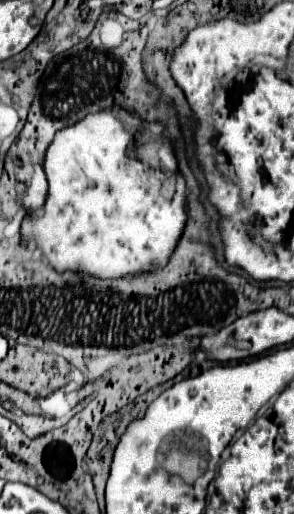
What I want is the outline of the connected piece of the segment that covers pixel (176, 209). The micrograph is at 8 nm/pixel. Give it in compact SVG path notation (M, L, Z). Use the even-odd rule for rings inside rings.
M120 106L100 110L100 114L88 114L82 122L58 130L42 164L48 180L44 214L38 216L36 212L26 210L20 230L22 242L32 242L42 252L44 262L48 262L58 274L70 270L74 274L92 274L100 280L116 280L126 276L144 276L144 272L148 274L166 266L172 250L176 250L178 238L182 238L188 226L190 186L178 172L174 142L162 134L164 130L162 122L148 122L138 114L120 110ZM166 184L176 186L170 202L164 196Z

